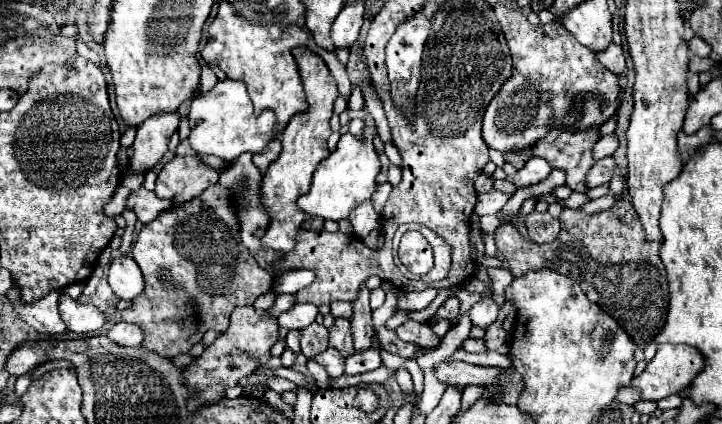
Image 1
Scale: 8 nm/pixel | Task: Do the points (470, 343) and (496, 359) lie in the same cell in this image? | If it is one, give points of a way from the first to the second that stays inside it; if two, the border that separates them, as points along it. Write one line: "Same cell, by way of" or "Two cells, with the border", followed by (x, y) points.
Two cells, with the border (462, 348), (464, 348), (464, 351), (470, 353), (483, 353), (484, 351), (488, 350)

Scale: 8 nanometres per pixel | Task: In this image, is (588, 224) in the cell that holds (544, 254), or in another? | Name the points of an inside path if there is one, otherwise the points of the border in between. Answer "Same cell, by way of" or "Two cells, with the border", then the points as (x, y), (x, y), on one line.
Same cell, by way of (591, 227)

